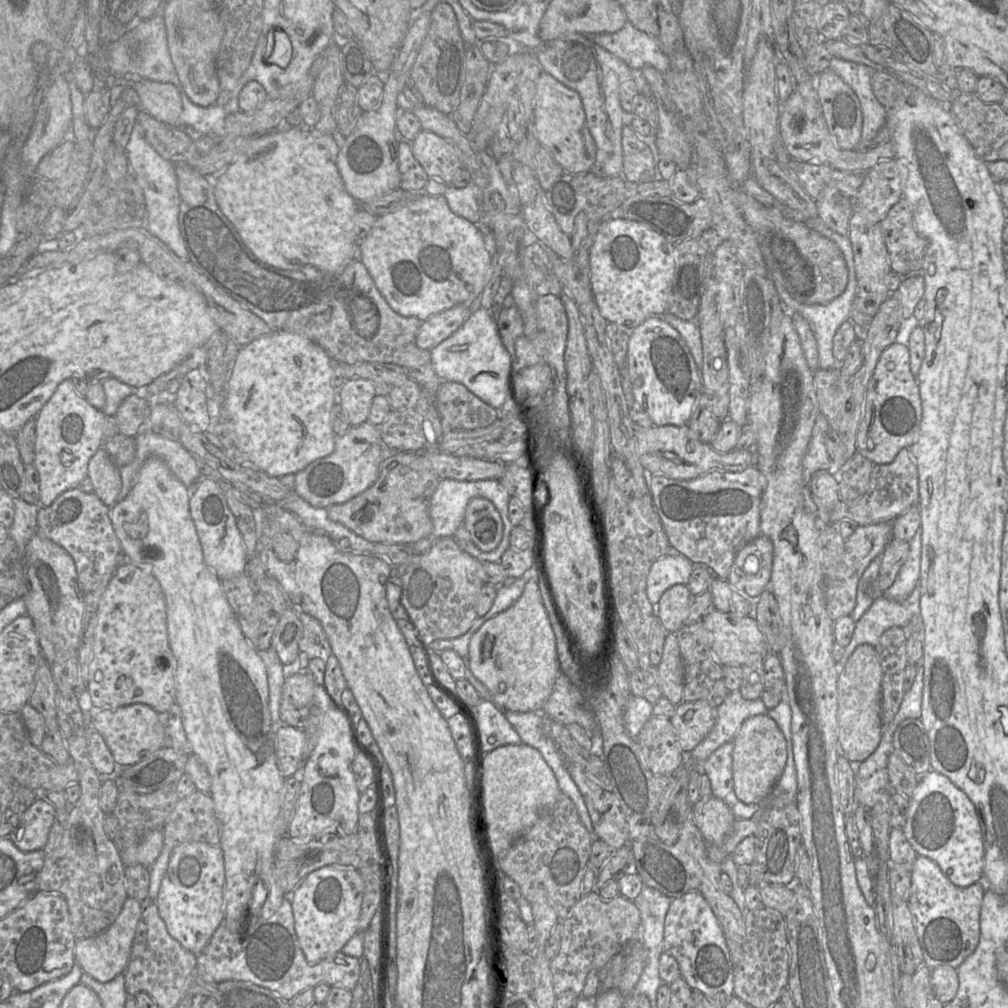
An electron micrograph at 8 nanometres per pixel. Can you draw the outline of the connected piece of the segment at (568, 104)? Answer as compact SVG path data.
M542 72L537 80L533 109L534 136L553 159L569 173L591 170L596 157L596 145L586 125L579 94Z

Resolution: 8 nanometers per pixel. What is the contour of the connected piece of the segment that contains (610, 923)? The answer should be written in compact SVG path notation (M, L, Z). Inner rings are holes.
M592 891L582 896L569 910L562 922L562 937L557 955L550 961L553 990L556 996L565 991L573 991L581 995L588 973L593 969L604 969L611 959L624 949L627 943L639 937L641 914L633 901L619 895L616 898L605 900L598 891Z

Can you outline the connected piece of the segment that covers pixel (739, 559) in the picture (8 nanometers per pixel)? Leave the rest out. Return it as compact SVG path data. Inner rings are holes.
M759 534L735 555L727 581L750 600L768 590L773 562L773 543Z

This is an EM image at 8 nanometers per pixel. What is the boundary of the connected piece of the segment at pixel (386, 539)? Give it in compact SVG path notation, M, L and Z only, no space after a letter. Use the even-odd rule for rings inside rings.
M388 452L383 457L376 481L364 492L342 504L327 508L328 518L373 543L410 544L432 532L430 498L439 478L424 465L421 452Z

